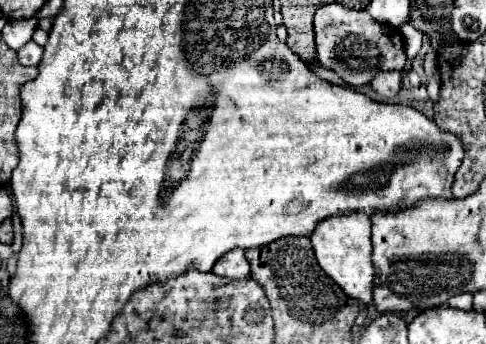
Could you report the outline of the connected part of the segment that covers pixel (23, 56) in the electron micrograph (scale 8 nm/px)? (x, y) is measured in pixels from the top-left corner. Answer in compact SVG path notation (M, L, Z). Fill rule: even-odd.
M30 40L24 48L18 50L18 60L24 64L24 66L36 66L42 58L42 46L38 46L34 40Z

